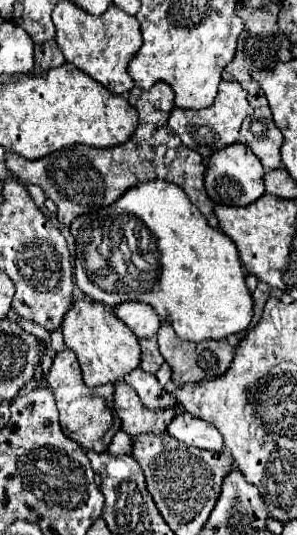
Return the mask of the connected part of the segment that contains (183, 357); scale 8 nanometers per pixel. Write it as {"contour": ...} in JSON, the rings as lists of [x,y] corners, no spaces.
{"contour":[[[161,322],[157,338],[159,338],[159,352],[165,358],[165,362],[171,366],[173,380],[177,384],[211,380],[215,376],[225,374],[227,368],[229,368],[229,364],[231,364],[231,360],[233,360],[233,354],[235,354],[235,348],[227,340],[203,340],[203,342],[179,340],[175,336],[175,330],[167,322]]]}

